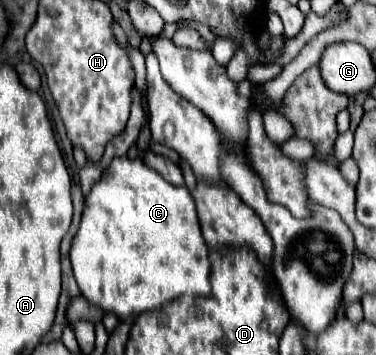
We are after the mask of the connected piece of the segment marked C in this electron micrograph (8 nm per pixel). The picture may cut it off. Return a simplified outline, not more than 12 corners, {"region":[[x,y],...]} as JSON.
{"region":[[140,158],[92,186],[70,248],[126,322],[210,288],[190,190]]}

